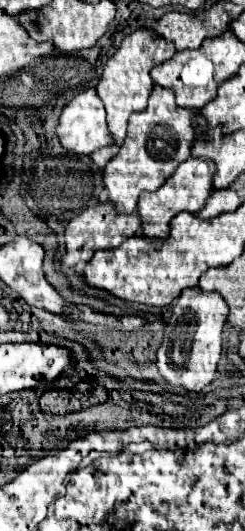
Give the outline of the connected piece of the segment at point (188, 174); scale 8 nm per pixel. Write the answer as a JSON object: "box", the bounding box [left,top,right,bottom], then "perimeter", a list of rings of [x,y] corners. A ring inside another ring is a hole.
{"box":[137,158,215,240],"perimeter":[[[189,158],[157,192],[141,192],[137,202],[137,214],[141,218],[141,236],[153,238],[153,240],[165,240],[169,236],[169,222],[179,212],[193,212],[197,214],[199,208],[203,208],[207,196],[211,194],[211,172],[215,166],[211,162],[205,162],[201,158]]]}

